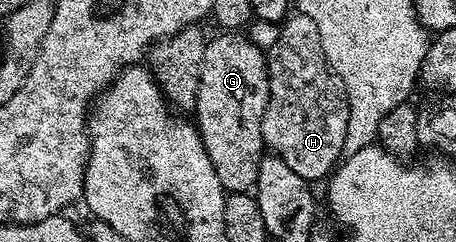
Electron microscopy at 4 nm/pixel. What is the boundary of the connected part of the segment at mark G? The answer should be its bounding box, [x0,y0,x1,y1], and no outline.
[193,33,270,193]

